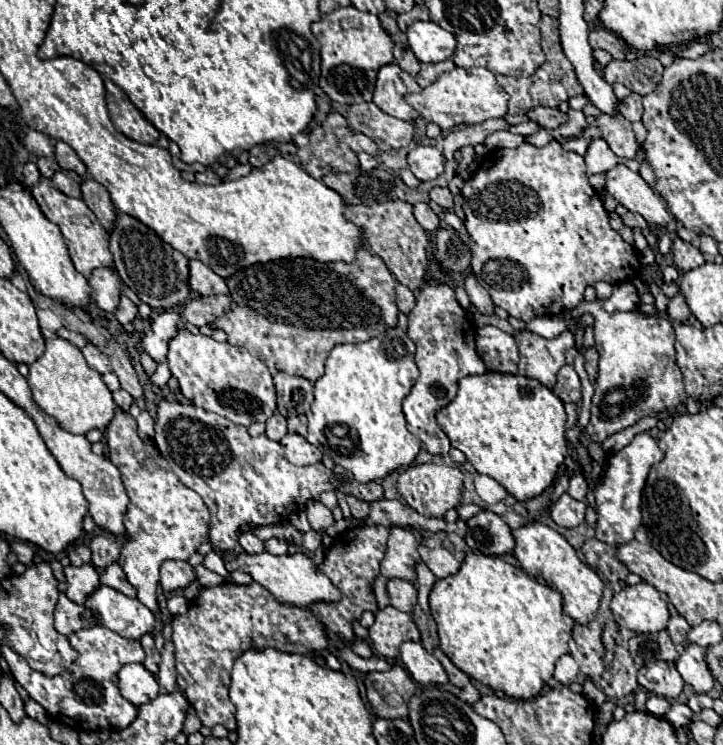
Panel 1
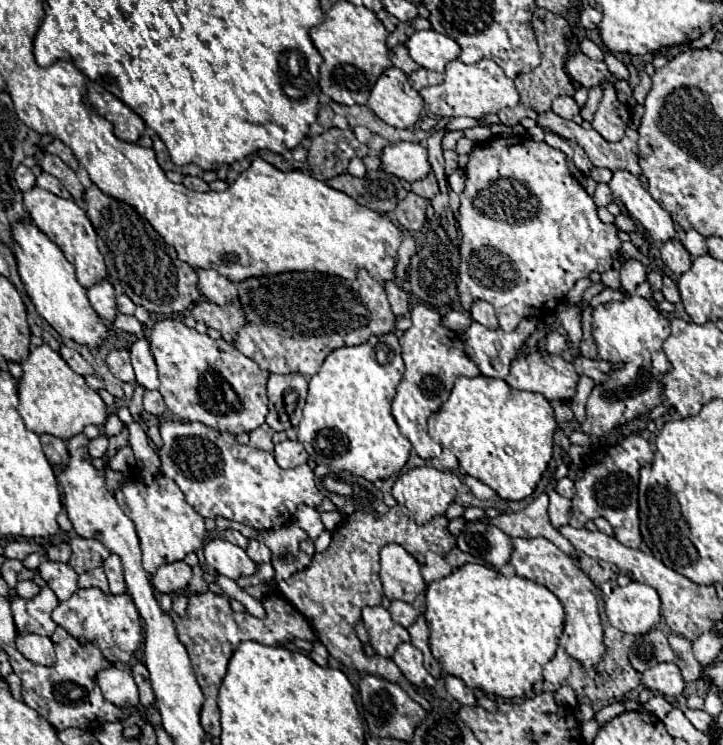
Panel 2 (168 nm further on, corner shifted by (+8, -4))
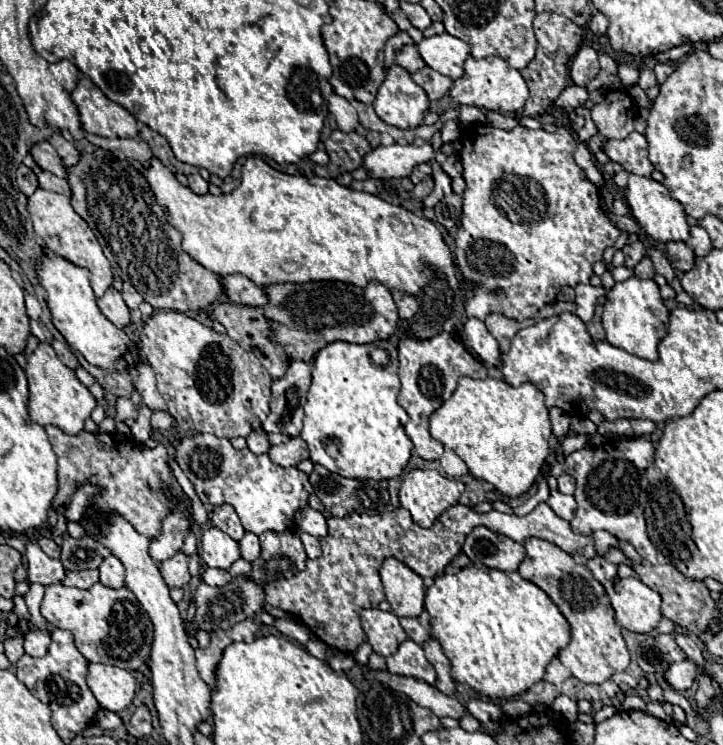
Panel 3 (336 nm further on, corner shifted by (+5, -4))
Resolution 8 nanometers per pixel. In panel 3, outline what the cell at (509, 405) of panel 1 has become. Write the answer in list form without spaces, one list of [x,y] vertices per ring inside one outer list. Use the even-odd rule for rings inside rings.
[[[467,376],[459,380],[453,396],[431,414],[429,432],[445,450],[453,450],[475,478],[493,484],[511,498],[525,494],[535,482],[553,434],[545,396],[539,388],[533,384],[513,388],[503,380],[473,380]]]

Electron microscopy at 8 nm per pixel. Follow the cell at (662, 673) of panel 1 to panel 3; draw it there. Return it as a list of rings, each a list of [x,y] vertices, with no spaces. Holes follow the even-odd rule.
[[[683,660],[679,664],[671,664],[671,668],[667,668],[663,678],[669,686],[673,686],[675,690],[681,692],[681,690],[691,688],[693,680],[697,678],[697,672],[699,672],[699,668],[691,660]]]

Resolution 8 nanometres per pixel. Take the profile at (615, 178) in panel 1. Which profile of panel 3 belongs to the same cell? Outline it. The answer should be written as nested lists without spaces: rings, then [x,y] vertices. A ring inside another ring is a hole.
[[[629,174],[629,184],[625,190],[625,198],[627,204],[631,208],[633,218],[639,222],[639,226],[657,242],[673,242],[673,240],[689,240],[689,226],[685,220],[685,212],[681,208],[681,204],[677,200],[673,200],[669,196],[669,190],[655,182],[653,178],[645,178],[645,176],[637,176],[637,174]]]

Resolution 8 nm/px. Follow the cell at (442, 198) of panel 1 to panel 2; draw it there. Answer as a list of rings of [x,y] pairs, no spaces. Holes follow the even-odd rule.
[[[430,172],[426,178],[412,182],[412,190],[414,190],[416,194],[420,194],[420,196],[424,196],[424,198],[430,200],[434,194],[438,194],[438,182],[436,182],[436,176]]]

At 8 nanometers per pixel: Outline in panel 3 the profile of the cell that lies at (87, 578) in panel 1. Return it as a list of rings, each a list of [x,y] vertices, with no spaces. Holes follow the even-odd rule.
[[[29,542],[27,544],[27,560],[29,560],[29,580],[43,584],[43,586],[51,586],[51,584],[59,584],[63,582],[65,576],[65,568],[61,564],[61,560],[49,558],[37,544]]]

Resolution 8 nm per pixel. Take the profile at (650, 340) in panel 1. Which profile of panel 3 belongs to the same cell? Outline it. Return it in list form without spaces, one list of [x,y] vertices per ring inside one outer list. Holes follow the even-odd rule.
[[[633,276],[625,282],[617,282],[607,294],[601,320],[609,344],[623,348],[625,352],[631,352],[635,356],[641,356],[645,360],[659,360],[657,346],[659,340],[667,336],[669,310],[665,308],[659,296],[659,286],[653,280],[639,280],[637,276]]]

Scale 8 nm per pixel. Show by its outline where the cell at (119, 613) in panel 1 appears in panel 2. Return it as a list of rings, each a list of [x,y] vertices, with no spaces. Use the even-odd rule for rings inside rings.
[[[80,588],[68,600],[60,602],[52,620],[72,634],[80,644],[94,644],[102,650],[102,656],[112,664],[126,664],[134,658],[136,650],[142,646],[142,622],[140,614],[128,594],[104,594],[100,588]]]

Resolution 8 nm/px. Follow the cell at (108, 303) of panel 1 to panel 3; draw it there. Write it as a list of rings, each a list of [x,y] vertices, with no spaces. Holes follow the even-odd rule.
[[[111,286],[99,300],[97,300],[99,310],[117,326],[117,328],[125,328],[129,324],[129,308],[123,302],[121,294]]]

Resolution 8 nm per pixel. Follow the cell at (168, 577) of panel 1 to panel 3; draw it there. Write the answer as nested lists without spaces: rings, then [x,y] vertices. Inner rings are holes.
[[[177,552],[171,560],[161,562],[159,570],[169,588],[183,588],[191,580],[189,570],[187,570],[187,558],[183,552]]]

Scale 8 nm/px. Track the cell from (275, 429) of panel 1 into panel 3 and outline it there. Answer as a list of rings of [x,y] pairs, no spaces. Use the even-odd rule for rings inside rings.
[[[261,428],[255,430],[255,432],[251,432],[251,434],[247,436],[247,446],[249,446],[249,450],[255,452],[255,454],[265,454],[265,452],[269,452],[271,444],[269,444],[269,440],[267,440],[267,432],[261,430]]]

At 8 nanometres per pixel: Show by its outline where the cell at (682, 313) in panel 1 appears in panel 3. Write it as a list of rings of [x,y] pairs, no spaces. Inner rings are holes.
[[[649,250],[649,258],[653,260],[657,274],[661,274],[667,282],[671,282],[671,280],[675,278],[675,272],[673,272],[673,268],[671,268],[669,260],[667,260],[659,250]]]

